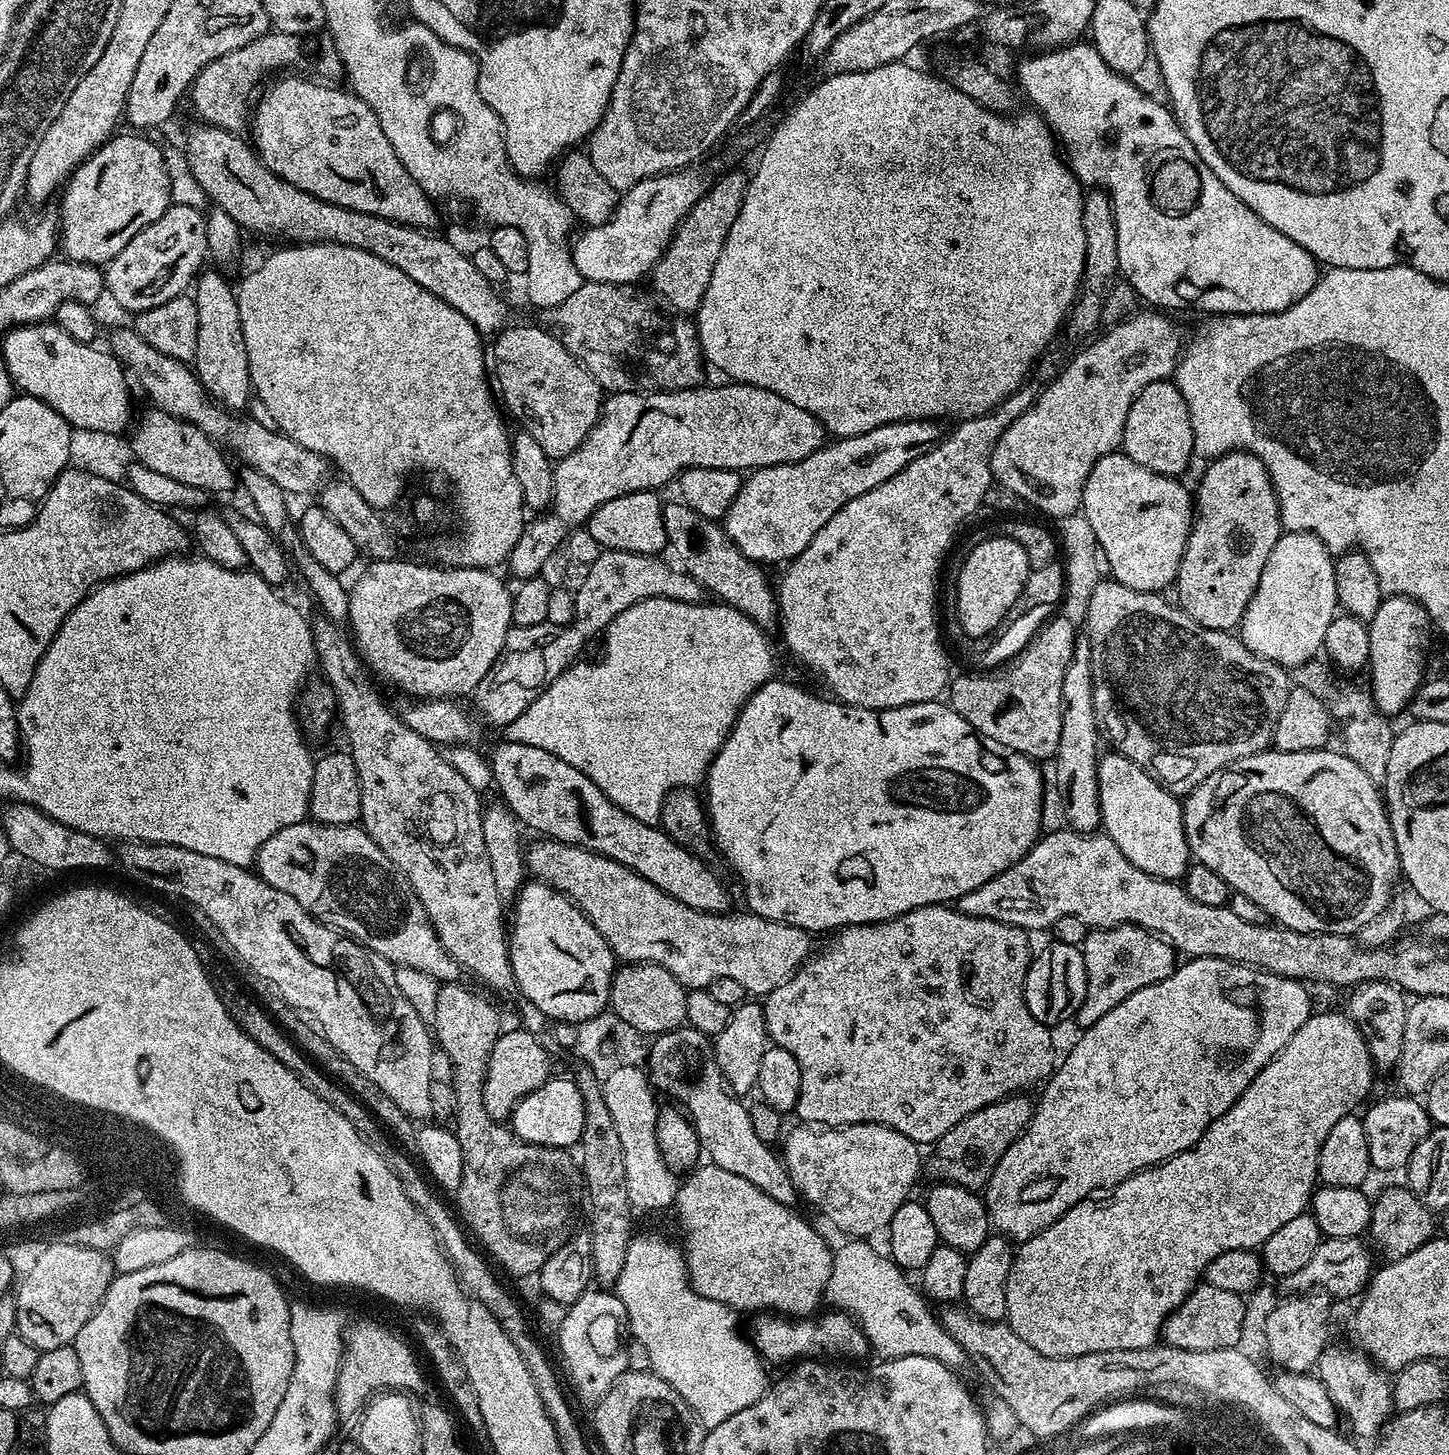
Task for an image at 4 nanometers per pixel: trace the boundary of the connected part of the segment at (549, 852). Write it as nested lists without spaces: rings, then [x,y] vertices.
[[[547,838],[537,839],[537,844],[527,845],[526,848],[526,868],[529,873],[532,872],[537,881],[542,884],[549,884],[556,892],[567,896],[573,904],[577,904],[586,914],[586,918],[598,930],[598,934],[602,934],[602,938],[606,938],[606,942],[610,946],[612,955],[621,961],[630,964],[657,964],[662,966],[662,970],[670,970],[670,974],[674,974],[674,978],[678,978],[678,982],[689,990],[704,990],[710,982],[714,982],[714,978],[734,978],[734,982],[740,983],[744,987],[745,993],[756,995],[756,998],[769,996],[775,988],[785,984],[790,977],[796,973],[800,965],[808,959],[813,951],[813,937],[804,929],[798,926],[790,926],[783,920],[764,920],[755,914],[747,914],[748,916],[732,916],[733,914],[725,914],[722,912],[703,912],[702,910],[694,910],[690,906],[686,906],[686,902],[678,902],[678,898],[670,898],[670,894],[666,894],[658,886],[654,886],[654,882],[650,882],[646,878],[642,878],[634,870],[630,870],[626,866],[622,866],[618,862],[614,862],[610,858],[598,855],[597,852],[591,852],[588,848],[580,848],[576,844],[560,844],[556,840]]]

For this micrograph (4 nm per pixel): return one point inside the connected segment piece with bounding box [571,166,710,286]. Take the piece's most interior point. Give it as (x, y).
(625, 248)

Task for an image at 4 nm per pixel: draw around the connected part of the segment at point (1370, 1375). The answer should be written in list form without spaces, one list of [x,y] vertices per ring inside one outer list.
[[[1329,1346],[1325,1348],[1320,1356],[1318,1375],[1320,1381],[1326,1386],[1330,1398],[1336,1404],[1337,1413],[1343,1419],[1344,1416],[1348,1419],[1353,1437],[1372,1435],[1375,1437],[1385,1427],[1389,1417],[1393,1415],[1392,1385],[1389,1377],[1355,1347]]]

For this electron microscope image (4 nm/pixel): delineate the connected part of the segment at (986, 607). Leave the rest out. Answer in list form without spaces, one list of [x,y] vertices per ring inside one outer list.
[[[991,536],[986,542],[971,545],[968,557],[956,580],[954,605],[957,618],[967,637],[992,636],[1002,622],[1003,615],[1014,605],[1030,571],[1026,550],[1010,538]]]

